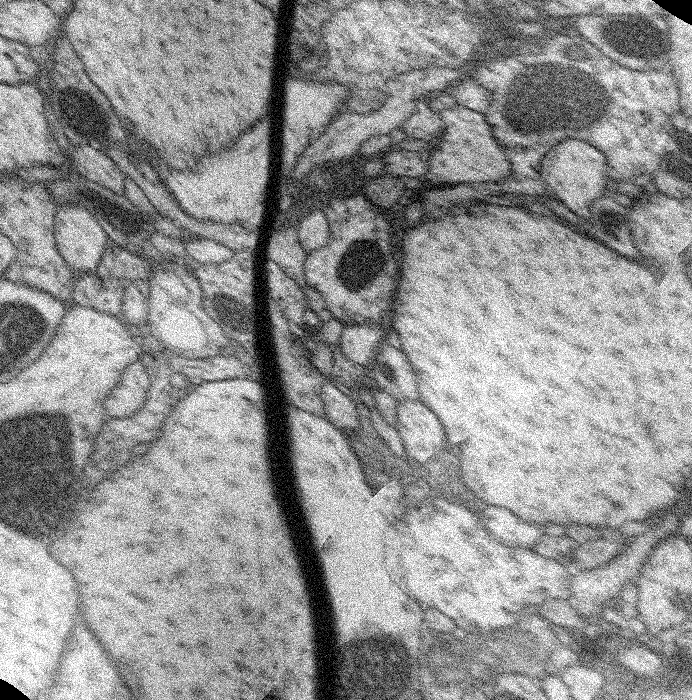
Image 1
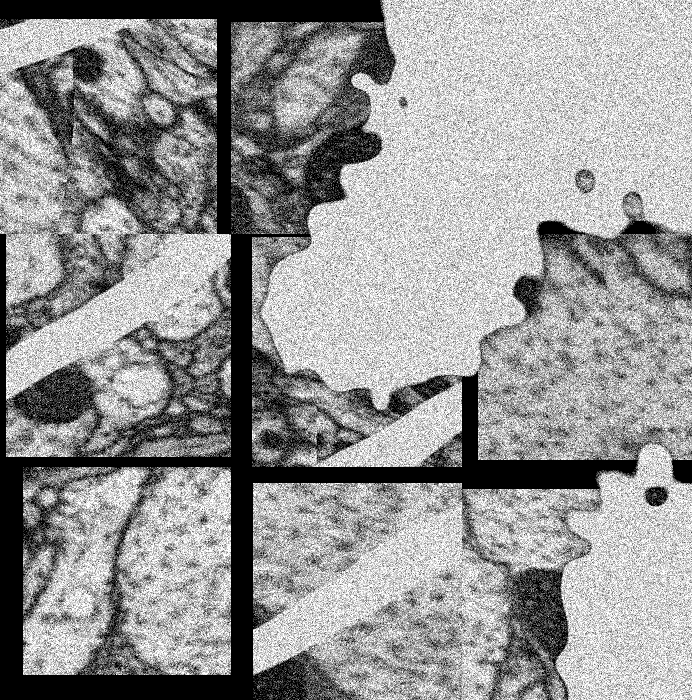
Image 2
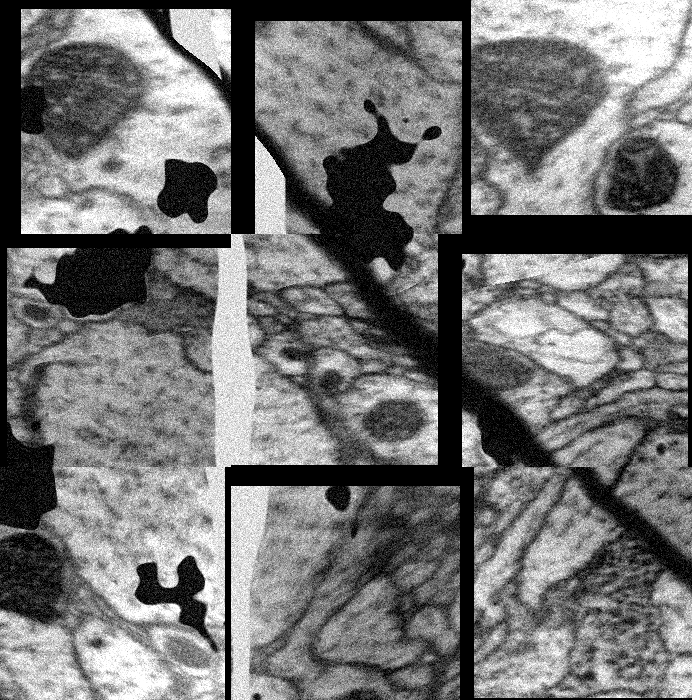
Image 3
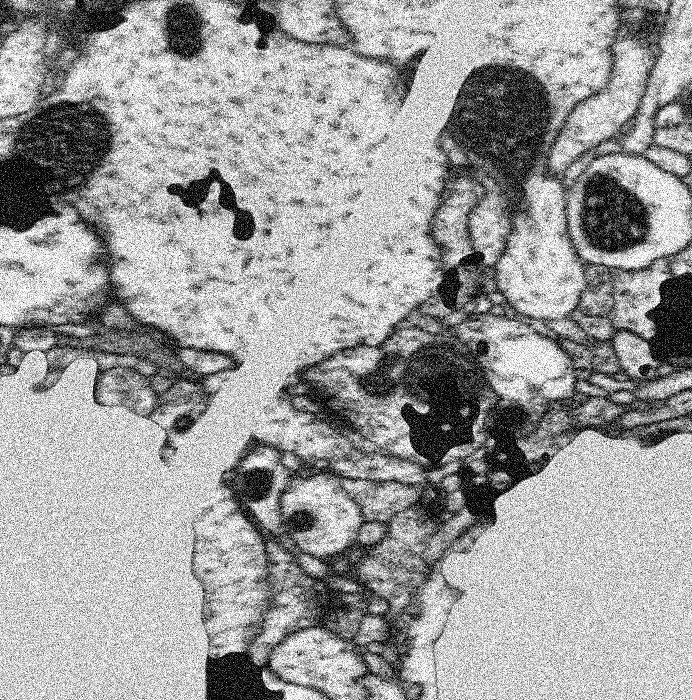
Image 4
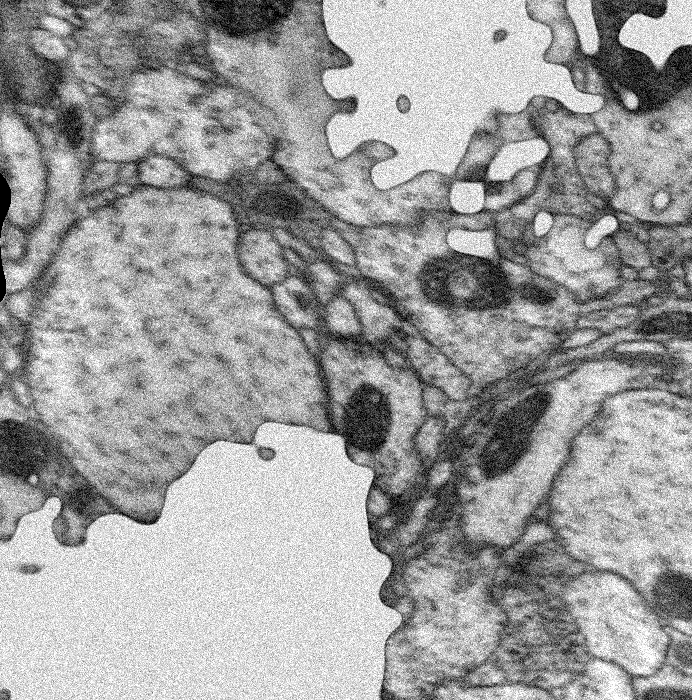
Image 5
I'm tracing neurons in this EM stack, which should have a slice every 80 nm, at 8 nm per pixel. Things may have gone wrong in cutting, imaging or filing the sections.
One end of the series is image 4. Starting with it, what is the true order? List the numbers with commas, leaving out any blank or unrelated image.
4, 2, 3, 1, 5

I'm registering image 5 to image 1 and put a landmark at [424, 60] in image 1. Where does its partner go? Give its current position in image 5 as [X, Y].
[404, 640]

